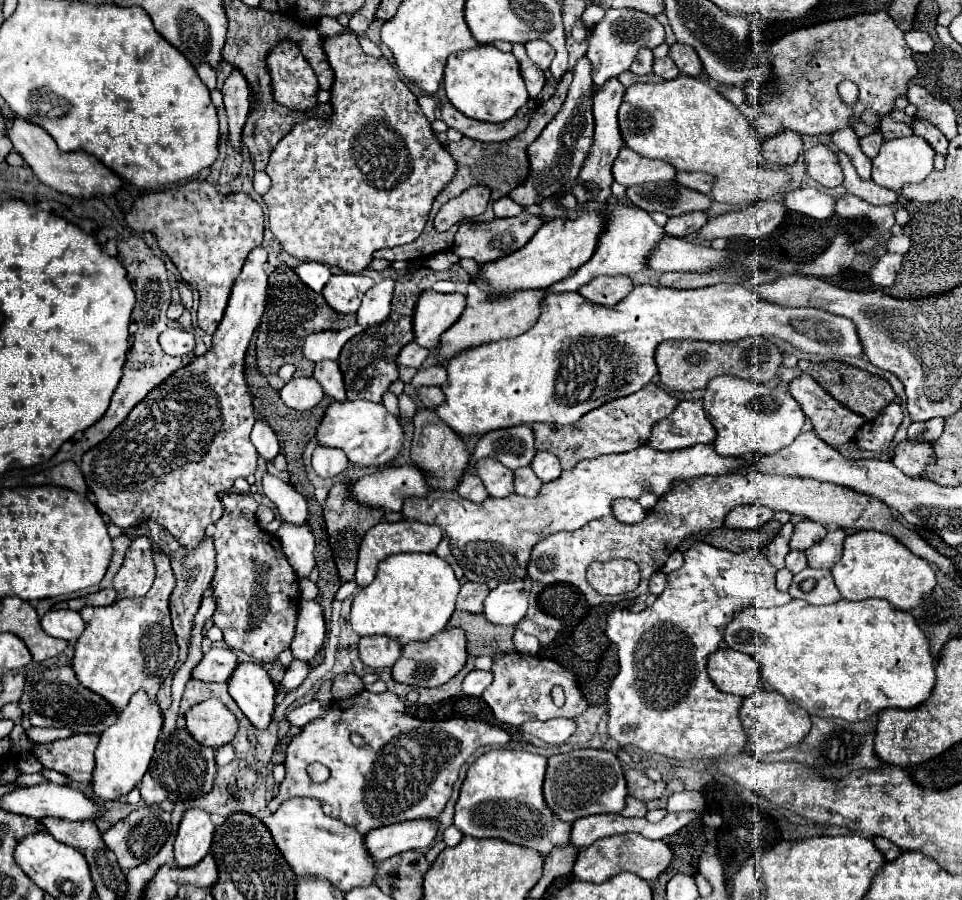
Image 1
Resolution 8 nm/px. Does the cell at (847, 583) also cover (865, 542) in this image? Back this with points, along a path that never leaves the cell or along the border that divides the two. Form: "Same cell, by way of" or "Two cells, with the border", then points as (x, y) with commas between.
Same cell, by way of (853, 577)

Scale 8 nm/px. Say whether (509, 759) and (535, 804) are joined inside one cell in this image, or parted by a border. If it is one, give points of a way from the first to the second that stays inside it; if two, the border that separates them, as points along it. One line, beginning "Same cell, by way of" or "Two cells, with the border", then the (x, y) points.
Same cell, by way of (534, 779)

